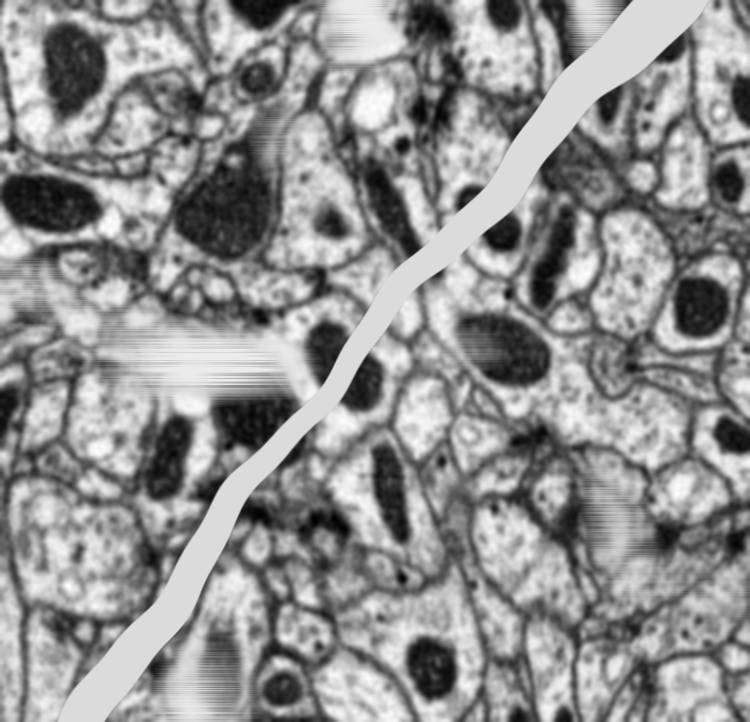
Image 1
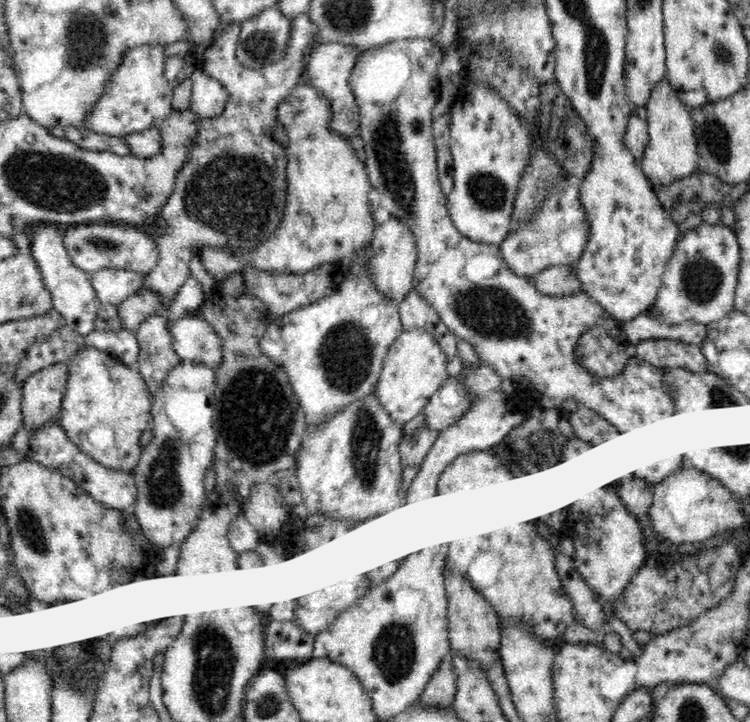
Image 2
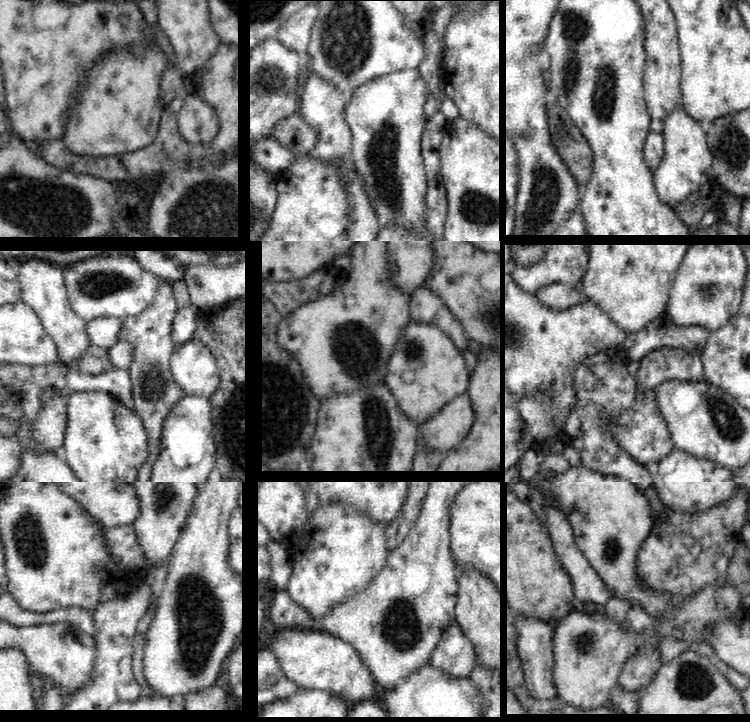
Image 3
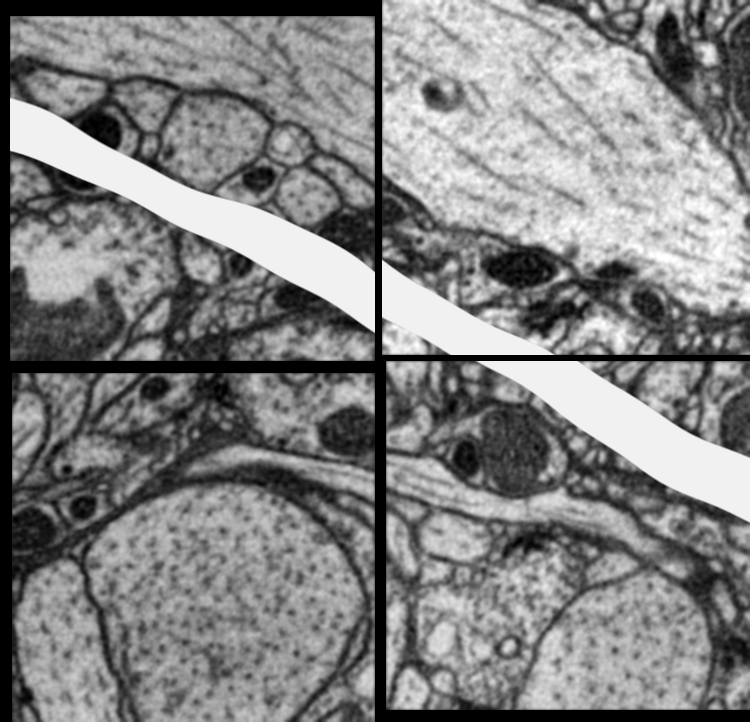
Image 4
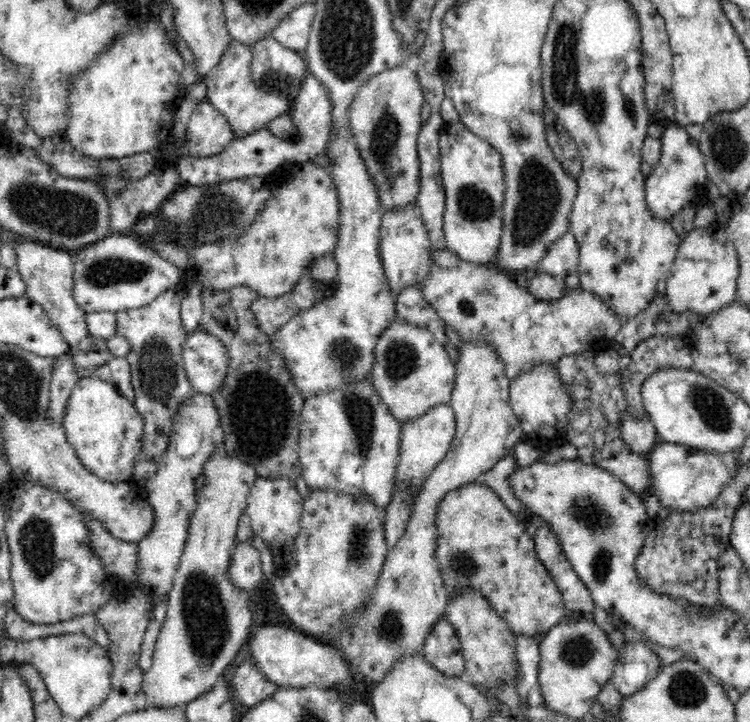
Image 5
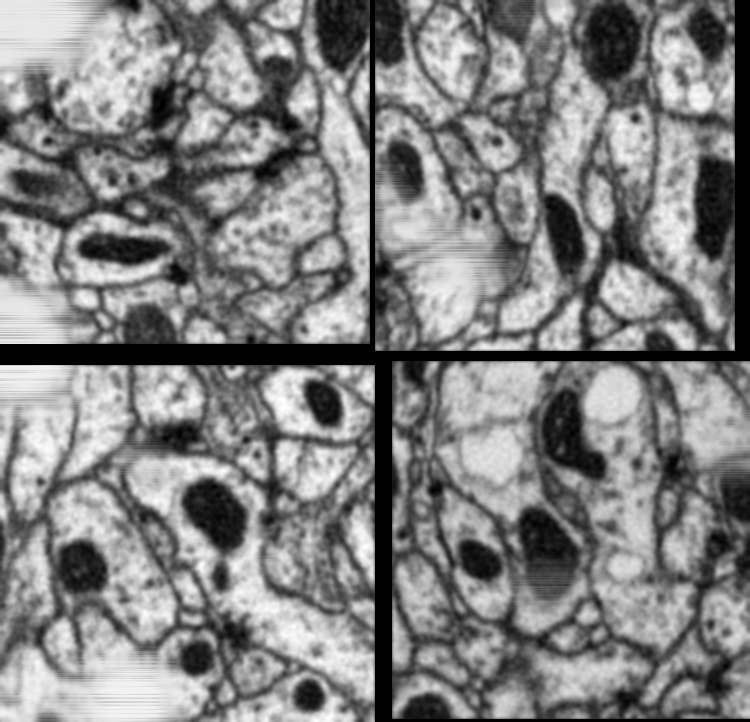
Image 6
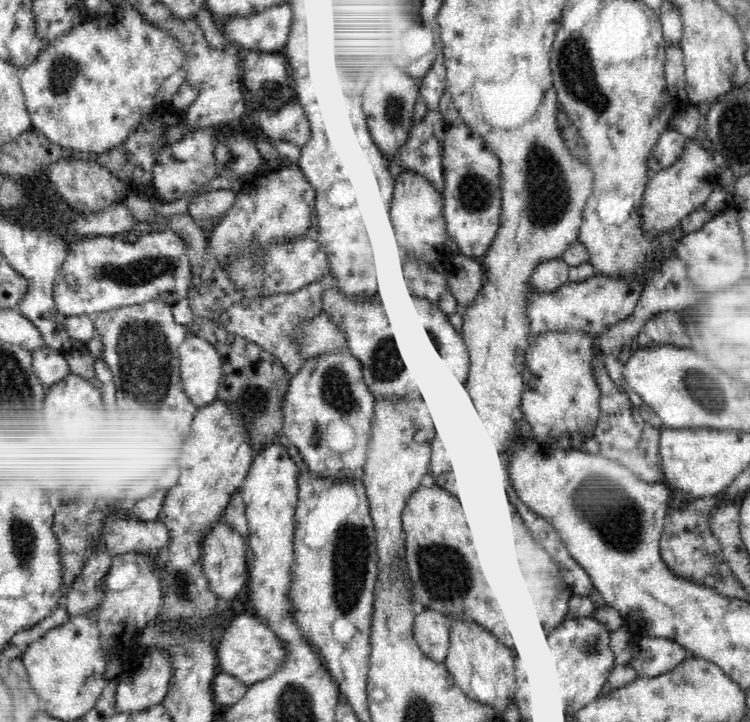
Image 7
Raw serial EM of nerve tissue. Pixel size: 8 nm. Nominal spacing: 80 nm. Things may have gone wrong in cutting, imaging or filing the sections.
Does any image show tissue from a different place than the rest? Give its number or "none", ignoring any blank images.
4

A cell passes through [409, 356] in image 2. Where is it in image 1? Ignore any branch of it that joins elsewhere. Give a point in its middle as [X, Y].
[424, 413]

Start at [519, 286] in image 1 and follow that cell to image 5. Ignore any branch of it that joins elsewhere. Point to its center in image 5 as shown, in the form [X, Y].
[562, 261]

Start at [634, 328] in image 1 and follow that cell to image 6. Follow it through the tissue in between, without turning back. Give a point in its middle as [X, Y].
[598, 440]

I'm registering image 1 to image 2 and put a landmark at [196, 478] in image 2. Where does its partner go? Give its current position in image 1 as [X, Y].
[197, 468]

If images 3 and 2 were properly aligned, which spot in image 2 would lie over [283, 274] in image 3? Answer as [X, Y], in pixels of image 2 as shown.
[278, 273]

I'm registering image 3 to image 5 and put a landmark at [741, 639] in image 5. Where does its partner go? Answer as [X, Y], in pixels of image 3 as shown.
[748, 631]

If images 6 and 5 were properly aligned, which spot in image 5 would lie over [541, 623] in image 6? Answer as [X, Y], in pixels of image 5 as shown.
[515, 265]

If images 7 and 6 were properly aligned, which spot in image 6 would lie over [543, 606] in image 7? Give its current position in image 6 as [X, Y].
[149, 614]

